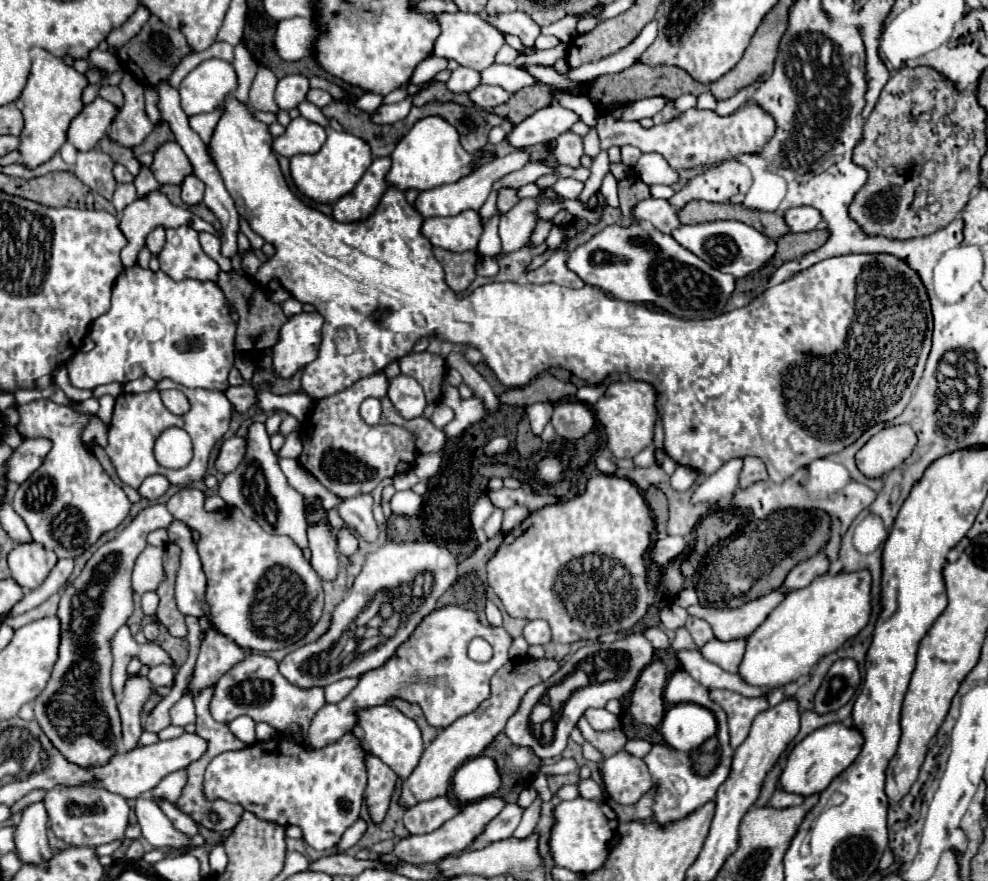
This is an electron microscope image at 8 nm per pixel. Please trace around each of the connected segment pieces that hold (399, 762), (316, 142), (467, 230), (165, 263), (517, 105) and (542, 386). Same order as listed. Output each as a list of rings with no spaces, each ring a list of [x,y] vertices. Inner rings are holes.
[[[382,704],[356,710],[356,728],[362,734],[362,742],[370,754],[378,756],[384,764],[388,764],[402,780],[410,776],[424,750],[420,728],[412,718],[404,716],[398,708],[390,704]]]
[[[296,118],[286,126],[286,132],[274,140],[272,148],[276,154],[292,158],[298,154],[318,152],[324,140],[326,140],[326,132],[322,126],[306,118]]]
[[[474,210],[460,212],[448,218],[426,218],[422,234],[434,244],[450,252],[468,252],[478,248],[478,240],[484,232],[480,214]]]
[[[180,226],[166,230],[166,244],[160,252],[160,268],[172,280],[216,280],[218,264],[204,254],[198,242],[198,232]]]
[[[536,82],[532,86],[526,86],[510,96],[508,102],[492,108],[490,112],[508,120],[510,124],[520,124],[528,116],[532,116],[540,108],[548,108],[552,104],[552,86]]]
[[[542,374],[536,380],[532,380],[524,388],[512,388],[506,390],[500,396],[500,404],[510,404],[510,406],[530,406],[536,402],[558,402],[566,396],[574,396],[576,386],[566,384],[550,374]]]

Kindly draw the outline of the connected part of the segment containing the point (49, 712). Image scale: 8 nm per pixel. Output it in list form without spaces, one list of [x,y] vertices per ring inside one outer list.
[[[164,504],[144,508],[116,540],[106,542],[92,554],[80,576],[68,584],[60,598],[56,612],[60,618],[58,660],[44,692],[40,692],[32,706],[44,734],[68,760],[78,764],[108,760],[120,746],[120,714],[110,686],[110,640],[134,610],[130,574],[138,554],[146,548],[146,536],[152,530],[168,528],[172,520],[174,516]]]

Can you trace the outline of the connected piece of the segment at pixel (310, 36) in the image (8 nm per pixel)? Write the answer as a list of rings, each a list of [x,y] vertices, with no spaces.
[[[292,18],[276,24],[274,50],[282,60],[296,62],[312,54],[318,26],[312,18]]]

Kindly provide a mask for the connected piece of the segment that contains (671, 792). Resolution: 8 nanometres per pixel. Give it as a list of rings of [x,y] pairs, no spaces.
[[[722,722],[722,728],[718,728],[716,732],[716,738],[718,738],[718,744],[720,744],[720,766],[716,768],[716,772],[712,776],[698,776],[690,770],[690,764],[680,760],[680,756],[646,756],[644,762],[652,774],[652,784],[656,786],[656,792],[652,796],[652,804],[650,804],[650,810],[652,810],[652,816],[648,820],[638,820],[640,824],[646,824],[646,822],[654,822],[662,828],[666,828],[668,824],[674,824],[682,818],[686,818],[688,814],[692,814],[694,810],[698,810],[700,806],[704,806],[706,802],[714,800],[716,796],[716,790],[720,788],[720,784],[728,778],[728,772],[730,772],[730,762],[732,762],[732,756],[734,756],[734,750],[730,748],[730,742],[728,742],[728,732],[726,732],[726,726]]]

